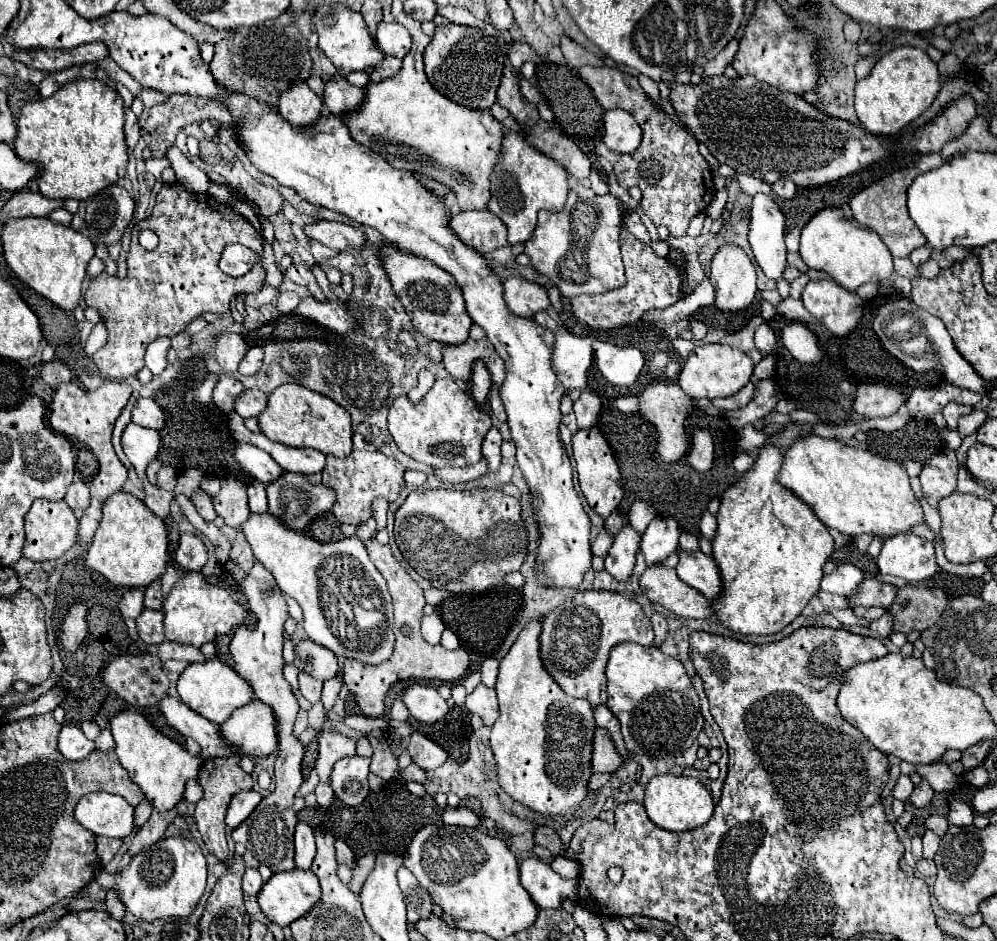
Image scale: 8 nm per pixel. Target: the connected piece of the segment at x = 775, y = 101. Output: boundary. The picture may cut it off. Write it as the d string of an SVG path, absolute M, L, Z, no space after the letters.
M709 76L697 86L679 84L671 88L671 104L679 120L687 124L693 136L703 142L721 164L729 164L739 174L749 174L767 184L793 180L797 186L805 188L817 188L861 172L893 152L939 152L947 140L965 132L975 118L973 112L977 106L973 98L955 100L933 122L901 134L893 144L891 136L877 136L861 124L831 118L807 104L801 96L759 82L755 76L741 76L735 80Z

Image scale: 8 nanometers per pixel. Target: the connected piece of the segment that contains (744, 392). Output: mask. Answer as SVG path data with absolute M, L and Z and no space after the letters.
M749 382L747 386L743 386L737 394L733 394L733 396L729 396L729 398L715 398L715 400L711 400L711 402L713 406L719 408L719 410L739 410L739 408L743 408L751 398L753 398L753 382Z

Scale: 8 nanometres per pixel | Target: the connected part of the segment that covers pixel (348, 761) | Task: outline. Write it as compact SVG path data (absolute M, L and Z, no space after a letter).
M359 756L341 758L333 766L329 784L343 804L359 806L369 794L367 774L369 774L369 758Z

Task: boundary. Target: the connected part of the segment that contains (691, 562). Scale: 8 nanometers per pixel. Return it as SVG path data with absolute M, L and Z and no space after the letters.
M679 552L677 574L685 584L699 590L709 600L717 600L723 592L719 566L711 556L705 556L703 552Z

